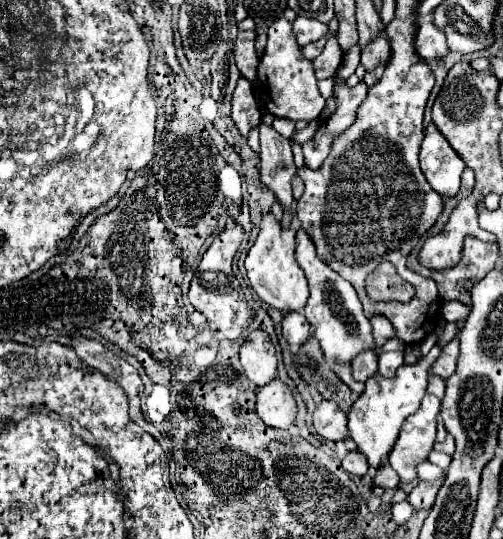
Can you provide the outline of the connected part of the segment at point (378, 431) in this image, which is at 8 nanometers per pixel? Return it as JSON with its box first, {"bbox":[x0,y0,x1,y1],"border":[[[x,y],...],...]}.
{"bbox":[347,320,446,468],"border":[[[445,320],[440,322],[436,329],[437,342],[421,362],[417,362],[413,366],[399,366],[399,372],[395,374],[395,378],[383,378],[383,376],[379,376],[379,372],[375,376],[371,376],[371,380],[365,382],[363,394],[353,402],[351,410],[347,412],[349,434],[355,440],[355,444],[359,446],[359,450],[367,456],[369,466],[373,466],[373,468],[381,466],[383,456],[387,456],[395,444],[395,440],[399,436],[399,428],[405,422],[405,418],[419,410],[421,400],[427,390],[427,372],[429,372],[429,366],[432,366],[441,352],[438,339],[446,324]]]}

